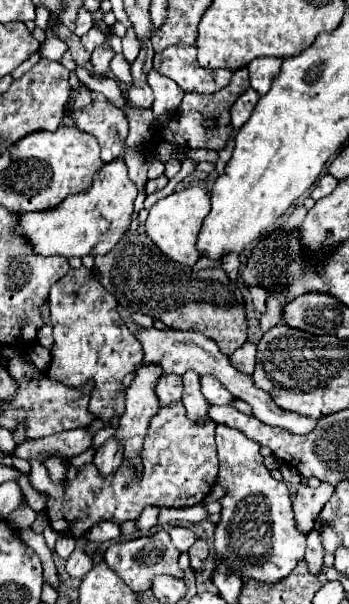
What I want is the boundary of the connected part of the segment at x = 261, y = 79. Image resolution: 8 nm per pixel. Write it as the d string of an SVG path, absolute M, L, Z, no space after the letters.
M258 57L258 59L254 59L248 65L252 89L256 89L256 93L260 93L260 95L266 95L274 77L280 73L280 65L282 65L282 59L278 59L278 57Z

